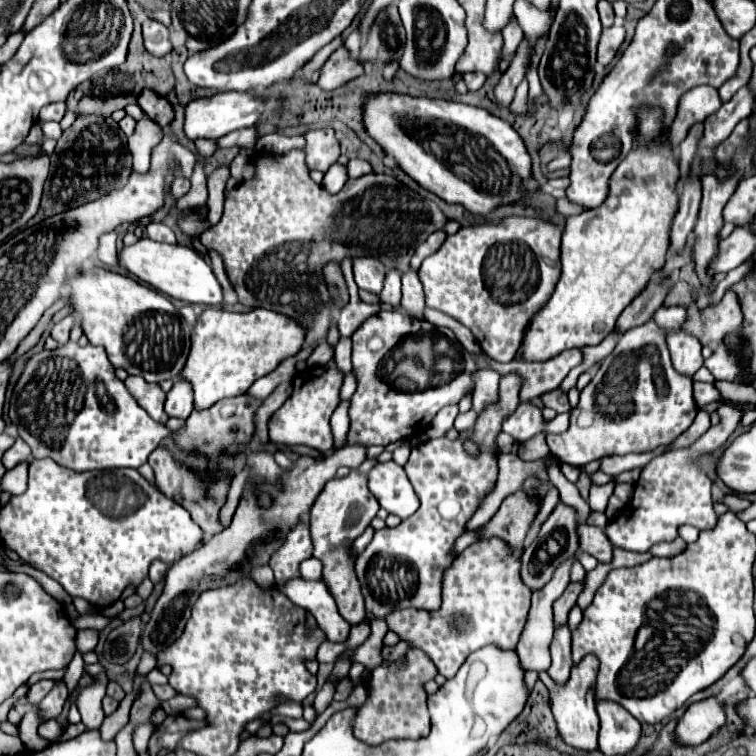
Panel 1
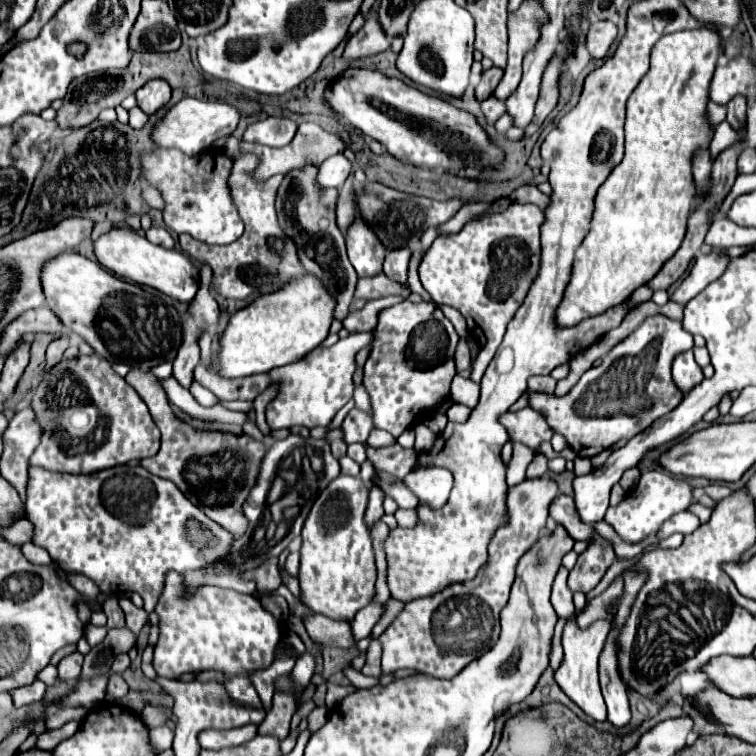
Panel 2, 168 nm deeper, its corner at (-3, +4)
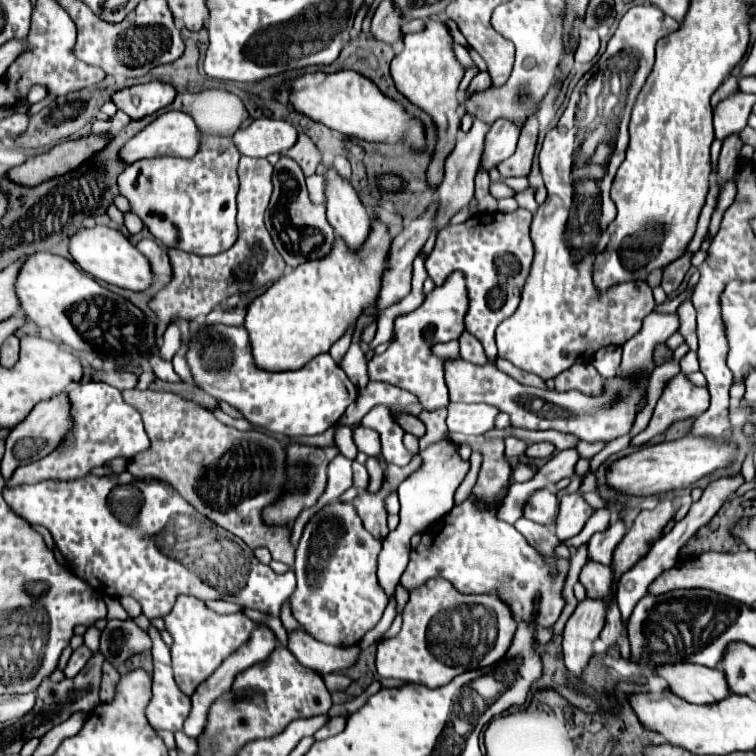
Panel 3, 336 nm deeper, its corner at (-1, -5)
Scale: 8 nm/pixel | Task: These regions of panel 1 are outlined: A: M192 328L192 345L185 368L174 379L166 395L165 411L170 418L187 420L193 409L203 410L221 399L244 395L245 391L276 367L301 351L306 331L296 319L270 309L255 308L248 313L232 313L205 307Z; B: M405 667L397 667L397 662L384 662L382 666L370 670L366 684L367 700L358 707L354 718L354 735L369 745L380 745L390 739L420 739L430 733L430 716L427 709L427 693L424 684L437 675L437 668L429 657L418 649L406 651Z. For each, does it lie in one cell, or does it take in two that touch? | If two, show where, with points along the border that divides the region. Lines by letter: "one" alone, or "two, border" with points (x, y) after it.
A: two, border (180, 376), (184, 377), (191, 385), (194, 407)
B: one

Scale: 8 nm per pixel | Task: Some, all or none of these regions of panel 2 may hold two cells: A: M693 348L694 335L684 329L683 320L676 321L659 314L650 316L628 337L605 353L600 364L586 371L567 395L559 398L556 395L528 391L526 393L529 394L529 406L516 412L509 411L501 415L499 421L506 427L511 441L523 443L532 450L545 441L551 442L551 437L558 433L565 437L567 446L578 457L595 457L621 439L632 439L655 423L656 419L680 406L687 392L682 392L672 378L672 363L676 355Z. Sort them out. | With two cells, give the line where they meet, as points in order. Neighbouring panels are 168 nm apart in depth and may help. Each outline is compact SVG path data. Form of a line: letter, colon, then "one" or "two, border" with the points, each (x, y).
A: two, border (529, 406), (537, 410), (544, 417), (554, 434)

